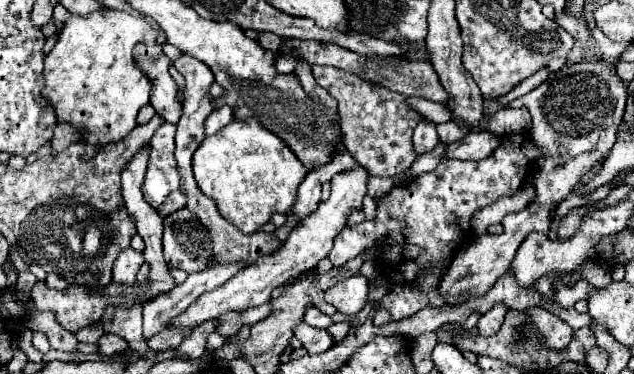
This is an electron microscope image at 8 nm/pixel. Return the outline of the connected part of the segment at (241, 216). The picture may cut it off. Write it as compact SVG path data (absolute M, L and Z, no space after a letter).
M253 117L231 121L217 135L205 137L193 155L193 175L199 189L217 203L221 217L243 233L255 233L275 211L289 211L305 173L307 169L287 143L263 129Z

